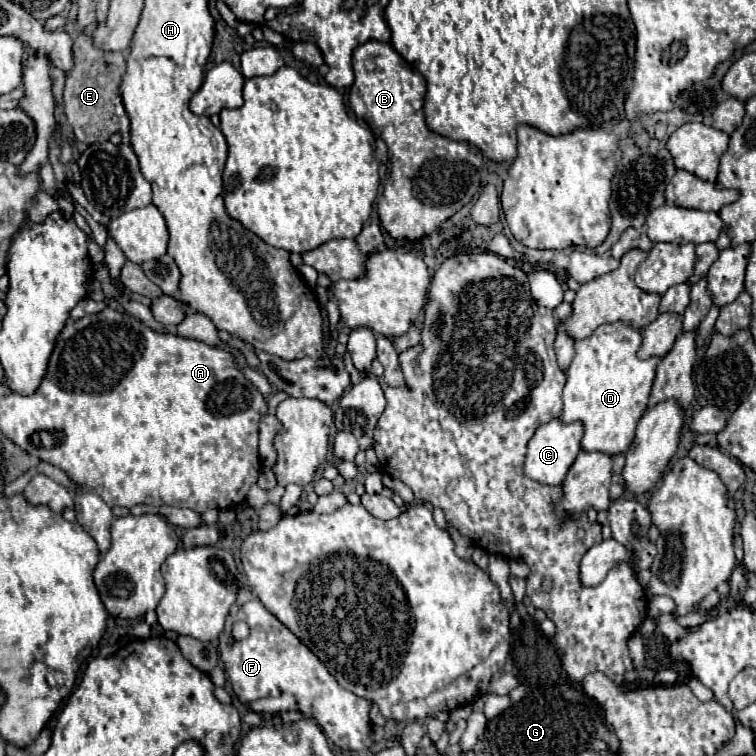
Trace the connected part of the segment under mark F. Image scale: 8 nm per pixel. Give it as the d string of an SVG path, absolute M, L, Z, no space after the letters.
M258 597L250 599L240 609L244 621L250 625L250 635L242 641L232 641L232 637L220 637L220 659L224 663L228 681L232 683L238 699L248 705L260 697L278 697L282 693L292 693L298 711L316 719L324 735L332 739L340 749L364 751L372 745L372 721L368 699L360 699L350 691L344 691L334 675L320 663L320 659L284 625L280 623Z

